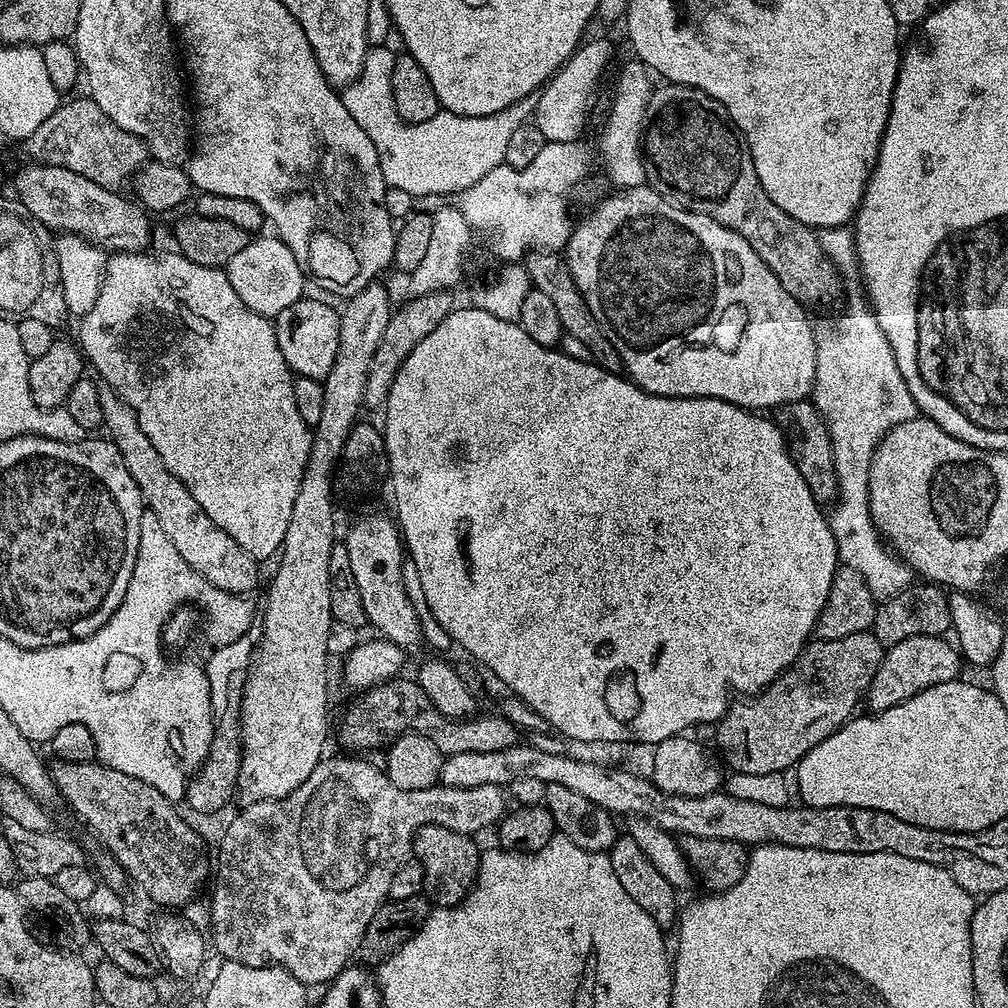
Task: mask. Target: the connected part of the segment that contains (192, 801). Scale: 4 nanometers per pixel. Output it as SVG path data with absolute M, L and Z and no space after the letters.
M253 611L250 618L250 630L242 634L242 638L234 638L234 642L215 645L211 649L208 661L202 664L206 674L206 682L210 686L210 710L212 711L212 737L210 750L195 776L188 781L184 791L184 800L196 812L216 812L231 797L236 785L238 770L242 760L242 738L240 737L240 706L244 683L248 677L248 667L256 655L256 645L260 643L262 634L263 611Z

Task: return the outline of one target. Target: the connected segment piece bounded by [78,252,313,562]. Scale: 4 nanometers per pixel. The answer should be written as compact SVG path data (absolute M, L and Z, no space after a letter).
M117 252L109 255L104 262L104 276L100 280L100 289L98 290L98 298L94 302L91 310L84 315L79 321L80 323L80 340L78 339L78 347L86 357L87 363L96 367L95 375L109 388L113 388L118 393L121 400L127 402L130 410L134 410L134 414L138 418L138 426L142 426L142 434L146 434L146 438L150 438L151 445L154 450L158 450L158 454L162 454L162 462L166 462L166 470L170 470L170 474L174 474L174 478L178 478L178 482L182 482L182 486L186 486L186 490L190 490L190 494L194 494L194 502L198 502L198 506L202 506L202 510L206 514L206 518L210 518L210 522L214 522L214 526L218 526L222 530L226 530L226 534L230 534L230 538L234 538L234 542L238 542L238 546L242 546L242 550L246 550L246 554L250 554L253 561L260 562L267 556L275 557L280 551L280 547L284 545L286 538L286 526L290 526L290 514L294 511L294 498L298 498L298 486L302 486L302 474L306 470L306 462L310 458L310 446L312 445L313 429L302 418L302 414L298 414L298 402L294 402L294 386L292 385L294 373L288 367L286 358L282 358L282 350L278 350L278 338L276 337L275 323L269 317L262 314L254 314L254 310L250 310L250 306L246 306L246 302L242 302L242 298L238 298L238 294L234 294L234 286L230 286L230 278L224 268L207 268L206 266L198 266L194 262L190 262L186 257L179 254L173 256L160 256L155 260L154 257L148 256L144 252Z

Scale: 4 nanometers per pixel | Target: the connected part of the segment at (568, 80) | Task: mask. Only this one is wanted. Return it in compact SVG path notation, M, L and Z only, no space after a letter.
M585 39L572 57L553 74L551 80L540 89L534 100L536 116L534 122L542 130L545 141L570 143L581 139L580 131L588 120L588 107L592 104L592 95L612 60L612 44L608 40Z

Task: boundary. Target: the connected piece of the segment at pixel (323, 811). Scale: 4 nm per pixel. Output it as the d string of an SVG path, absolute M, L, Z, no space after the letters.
M329 758L321 759L320 765L312 771L310 778L306 778L300 786L294 789L290 794L286 794L277 800L259 800L253 804L244 804L241 807L241 812L229 822L224 828L224 837L220 840L220 853L217 854L216 860L214 856L214 880L216 876L216 885L212 888L212 938L210 934L210 944L221 952L221 957L224 960L233 960L239 964L246 966L275 966L284 968L290 974L294 974L294 978L298 978L305 986L313 986L312 984L320 984L319 986L327 985L329 982L336 979L341 969L349 967L348 960L359 949L360 939L366 930L366 925L370 923L370 918L374 918L377 910L383 906L388 900L388 891L390 890L390 878L394 878L394 870L398 870L398 866L402 866L402 862L412 856L412 835L416 833L423 824L437 824L438 826L446 826L450 830L458 830L459 832L467 832L469 834L477 834L483 828L488 828L497 823L505 815L506 807L504 808L504 800L506 801L505 789L501 786L466 786L459 788L458 786L446 786L439 782L432 785L431 788L423 788L422 790L398 790L398 786L394 786L394 782L390 782L390 778L379 767L376 768L372 764L367 764L364 760L328 760Z

